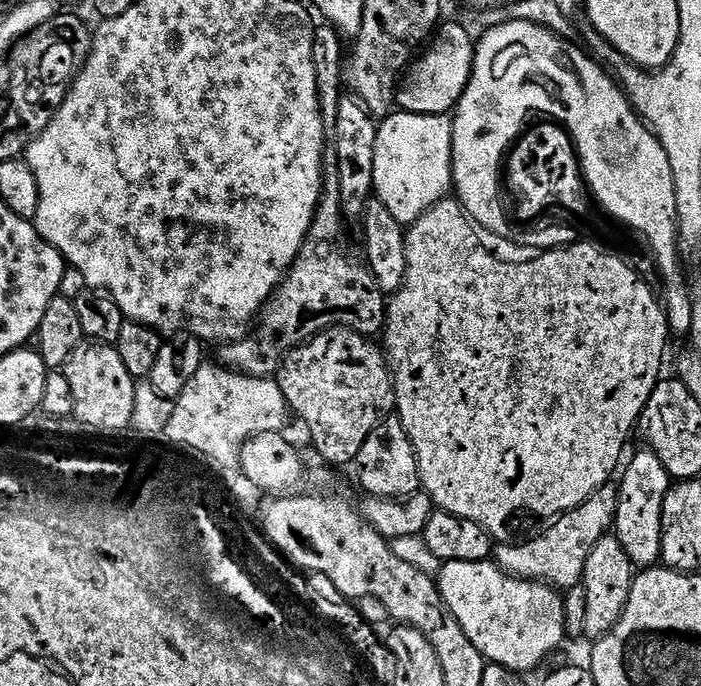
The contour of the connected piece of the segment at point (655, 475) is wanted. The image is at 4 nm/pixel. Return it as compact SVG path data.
M651 450L638 453L627 464L628 461L618 476L620 484L616 494L614 532L633 565L652 566L660 560L660 519L663 517L662 506L670 487L670 477L664 463Z

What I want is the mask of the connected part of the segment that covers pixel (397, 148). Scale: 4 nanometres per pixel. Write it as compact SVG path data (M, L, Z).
M393 111L379 121L373 145L375 195L403 226L410 226L438 201L445 199L452 182L452 123L447 115L427 116Z

